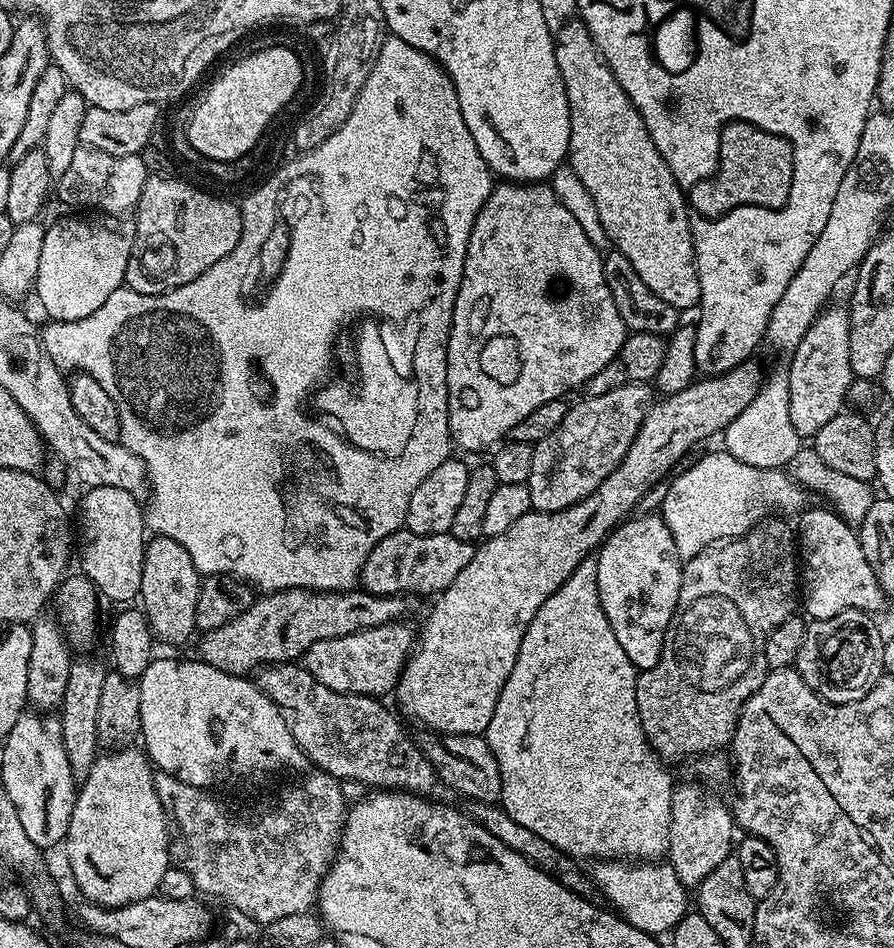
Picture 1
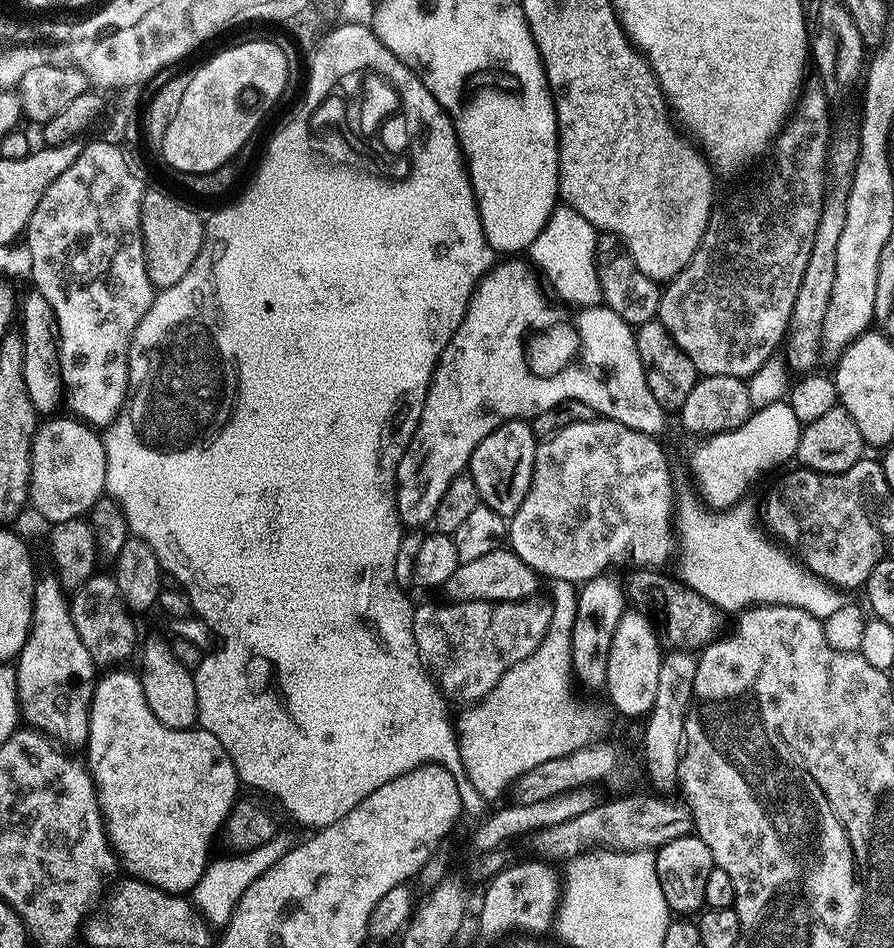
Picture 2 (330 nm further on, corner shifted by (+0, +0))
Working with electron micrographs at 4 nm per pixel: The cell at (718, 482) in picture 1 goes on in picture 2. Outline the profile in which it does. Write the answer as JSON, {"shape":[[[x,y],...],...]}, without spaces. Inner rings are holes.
{"shape":[[[699,503],[696,504],[684,504],[681,508],[679,505],[674,516],[674,528],[678,533],[680,572],[684,575],[681,576],[683,583],[694,589],[703,600],[708,600],[716,609],[743,610],[757,604],[794,606],[798,610],[806,610],[822,622],[830,618],[830,614],[834,614],[838,606],[845,604],[845,597],[839,591],[817,579],[802,564],[794,560],[792,562],[784,553],[779,552],[750,521],[735,516],[735,511],[732,510],[707,510]]]}

